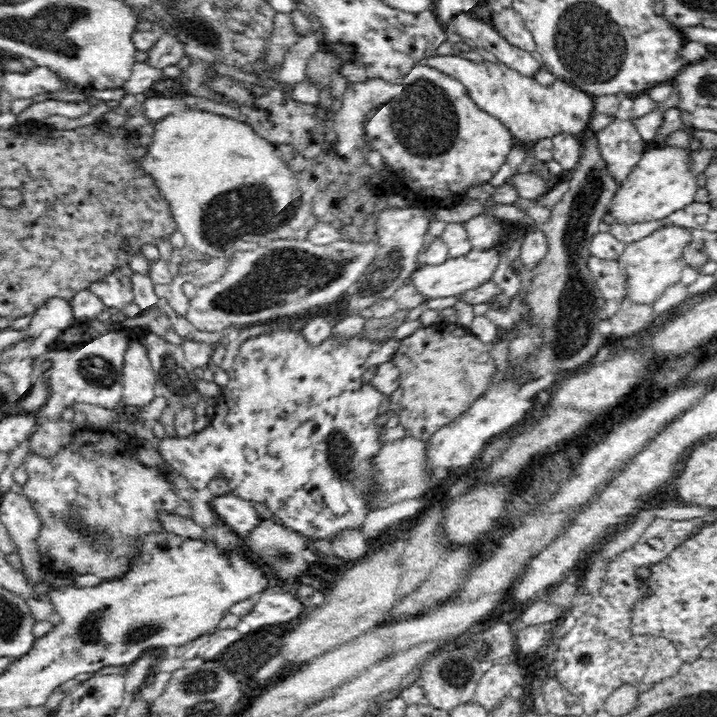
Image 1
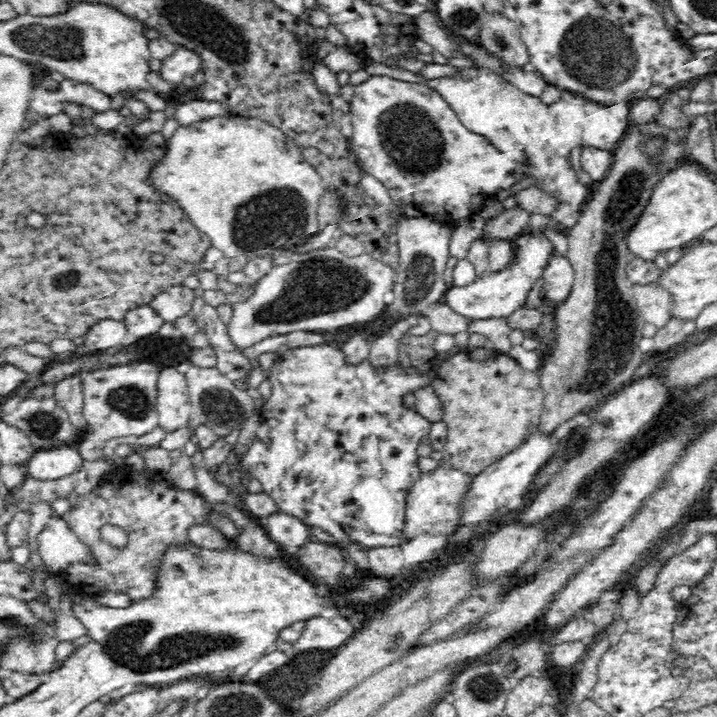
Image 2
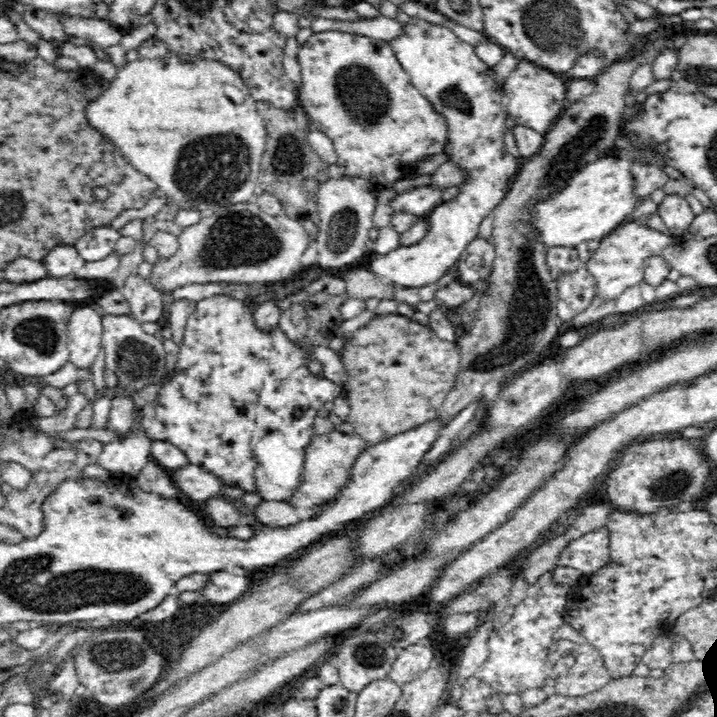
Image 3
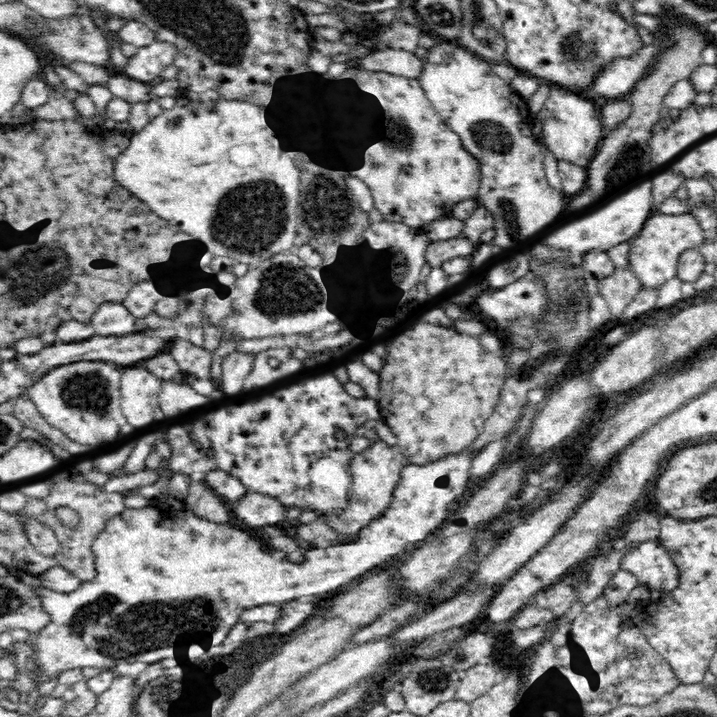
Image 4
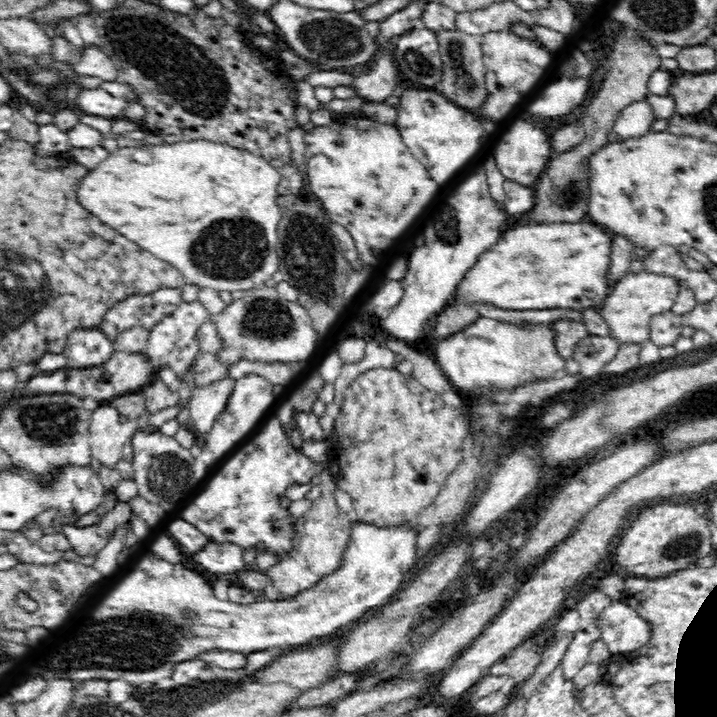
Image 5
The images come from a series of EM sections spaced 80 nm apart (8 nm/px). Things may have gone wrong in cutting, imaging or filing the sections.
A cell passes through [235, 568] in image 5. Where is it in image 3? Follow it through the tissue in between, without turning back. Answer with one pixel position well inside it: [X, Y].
[196, 483]

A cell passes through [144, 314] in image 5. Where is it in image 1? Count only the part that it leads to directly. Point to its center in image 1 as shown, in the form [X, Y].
[114, 290]

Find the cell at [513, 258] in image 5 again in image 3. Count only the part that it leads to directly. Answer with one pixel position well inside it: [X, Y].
[603, 195]

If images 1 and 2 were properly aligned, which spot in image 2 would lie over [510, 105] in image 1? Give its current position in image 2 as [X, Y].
[504, 121]

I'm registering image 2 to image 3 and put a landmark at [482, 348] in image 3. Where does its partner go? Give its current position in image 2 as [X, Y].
[571, 375]

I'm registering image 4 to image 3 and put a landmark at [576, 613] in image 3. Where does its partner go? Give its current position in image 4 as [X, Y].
[637, 620]

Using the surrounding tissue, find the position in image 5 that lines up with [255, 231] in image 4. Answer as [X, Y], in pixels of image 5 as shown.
[236, 260]

